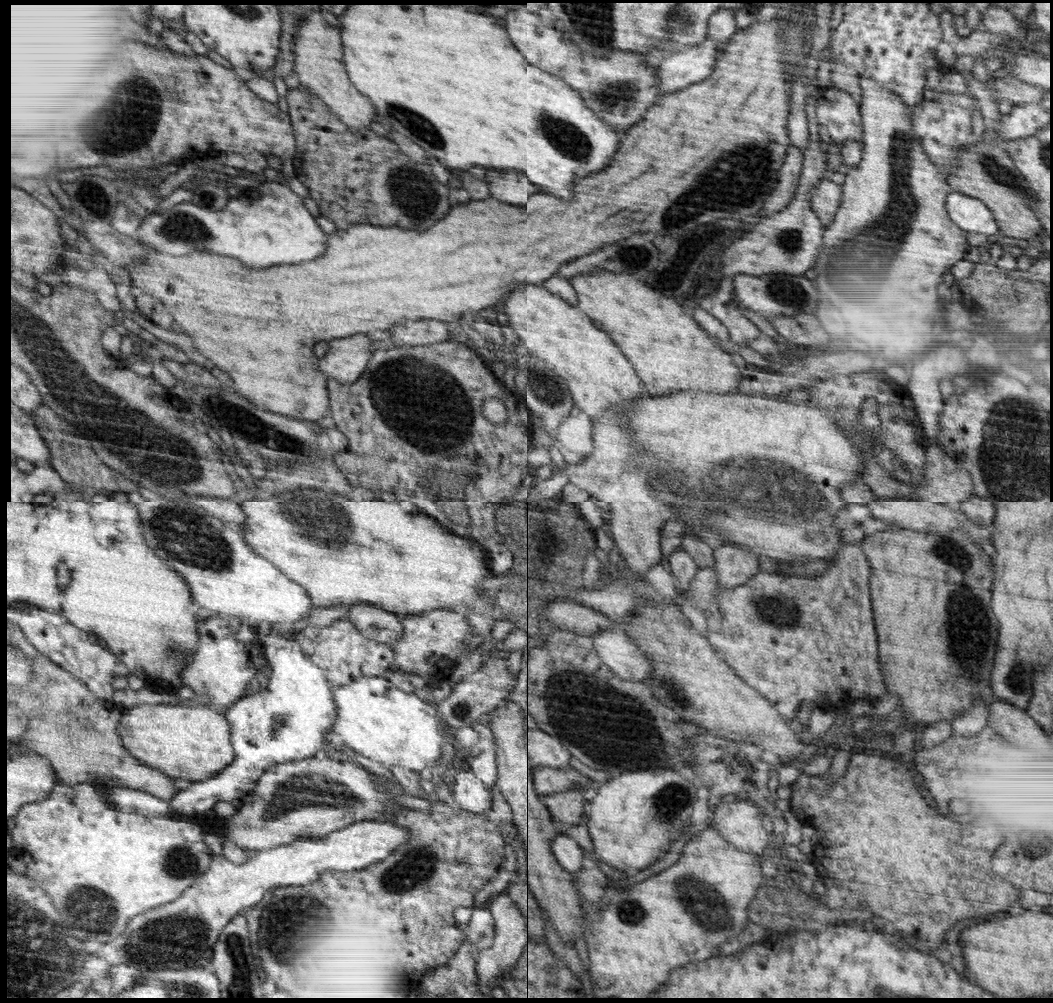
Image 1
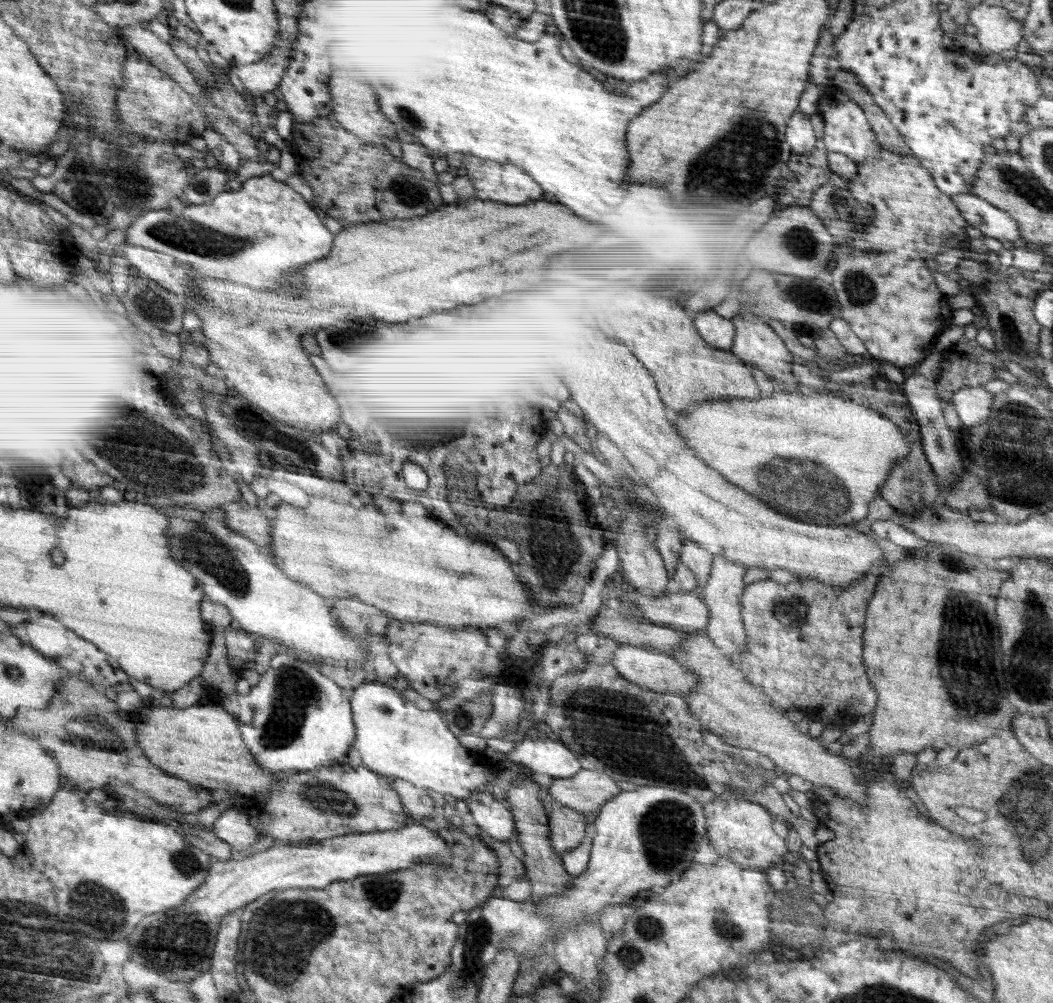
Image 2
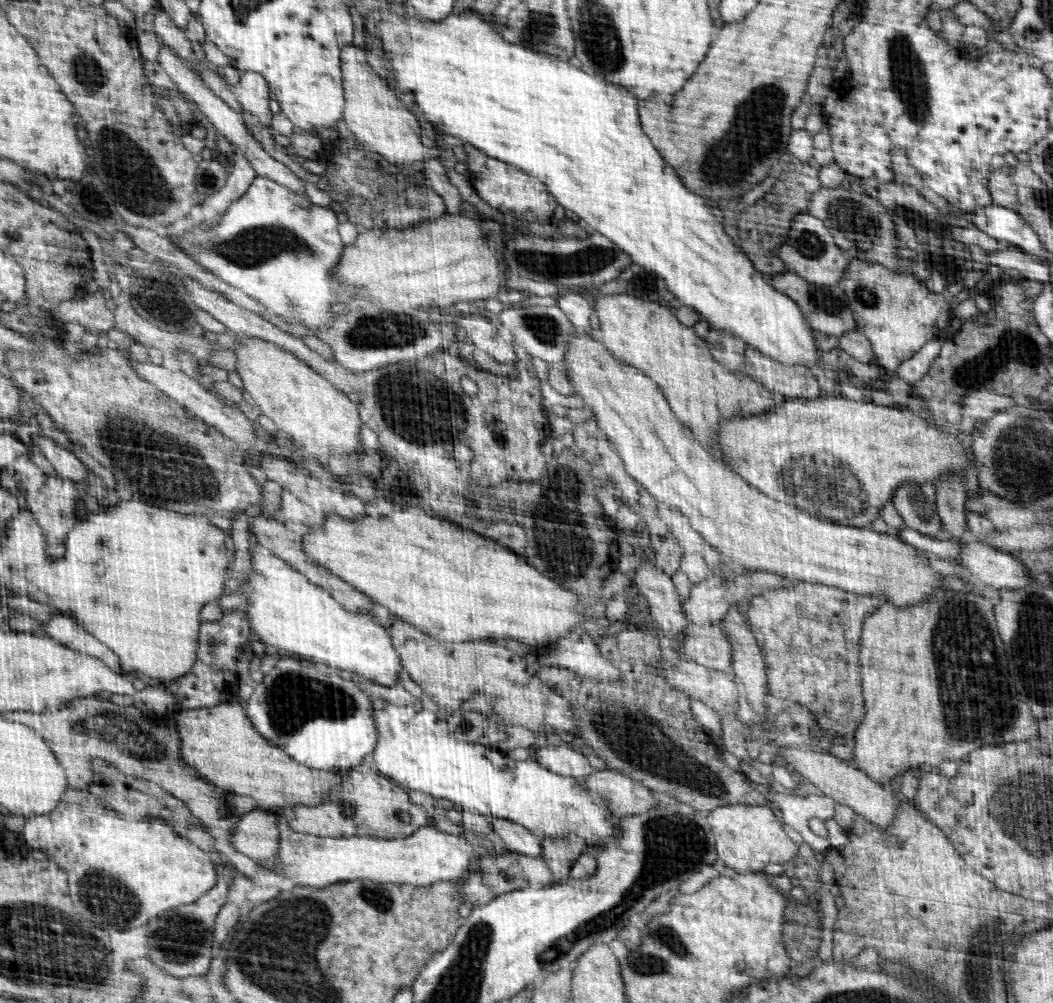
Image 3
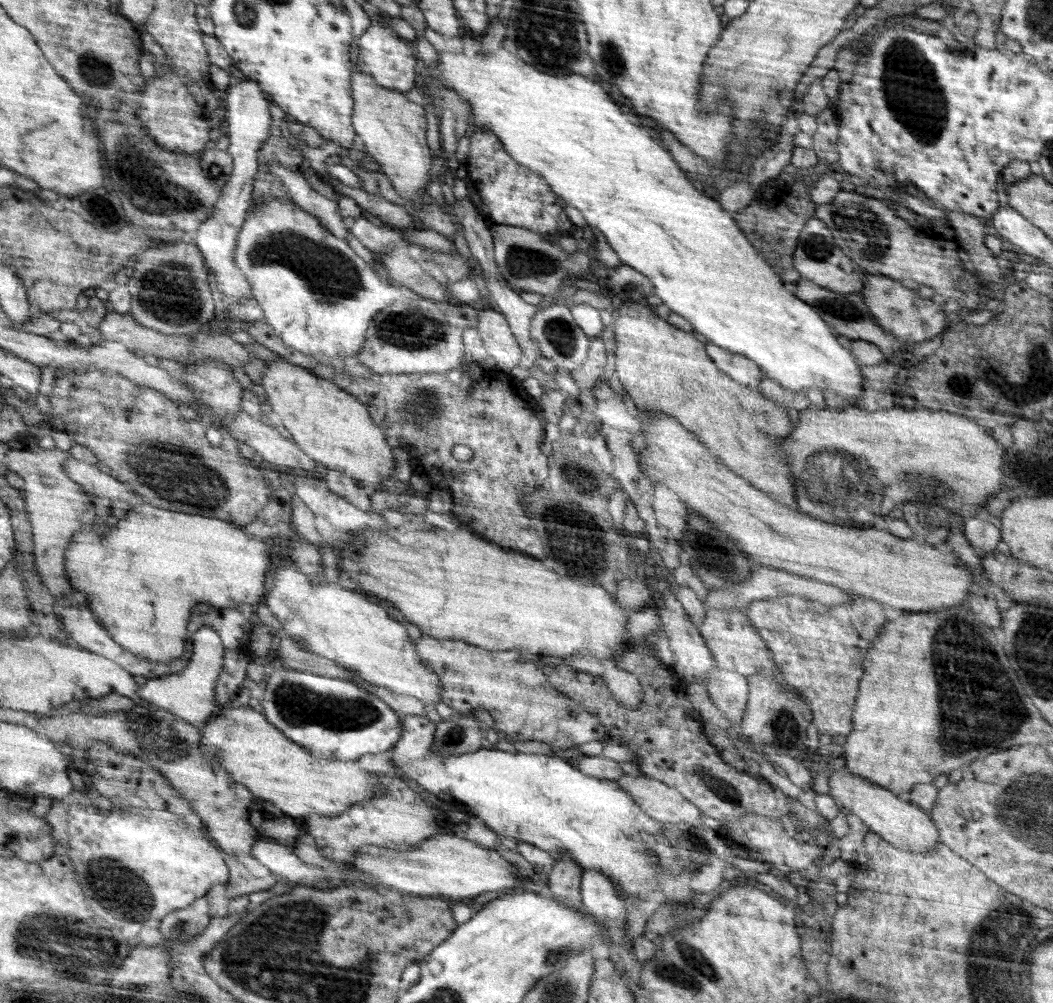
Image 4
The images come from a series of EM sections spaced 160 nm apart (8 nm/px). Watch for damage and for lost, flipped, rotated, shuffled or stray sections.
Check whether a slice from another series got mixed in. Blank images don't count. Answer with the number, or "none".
none

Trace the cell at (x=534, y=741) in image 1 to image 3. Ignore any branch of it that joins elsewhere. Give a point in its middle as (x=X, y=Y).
(x=567, y=762)

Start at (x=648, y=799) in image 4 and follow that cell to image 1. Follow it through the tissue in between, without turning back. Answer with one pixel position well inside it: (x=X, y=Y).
(x=548, y=781)

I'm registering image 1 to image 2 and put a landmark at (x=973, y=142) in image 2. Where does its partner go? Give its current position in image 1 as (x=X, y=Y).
(x=970, y=145)

